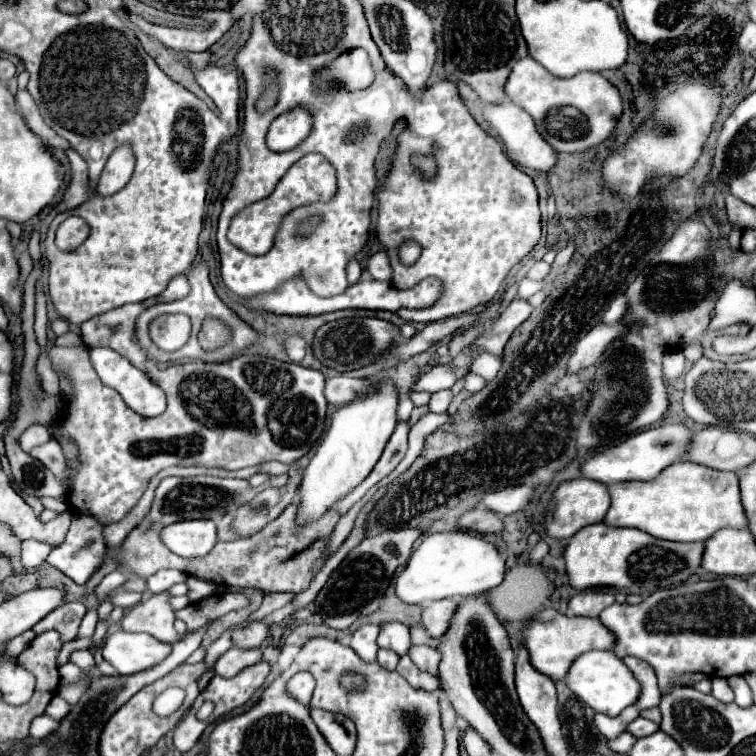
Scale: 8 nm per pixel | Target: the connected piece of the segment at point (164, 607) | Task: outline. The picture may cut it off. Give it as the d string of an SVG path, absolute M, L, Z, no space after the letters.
M160 592L150 596L148 600L136 604L134 608L130 608L120 626L126 632L146 632L150 636L154 636L160 642L176 642L178 638L182 638L176 630L174 630L174 610L168 604L168 594Z

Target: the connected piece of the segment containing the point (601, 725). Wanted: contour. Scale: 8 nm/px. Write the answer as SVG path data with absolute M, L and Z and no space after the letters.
M632 704L628 708L624 708L618 716L606 716L606 714L596 714L594 722L598 726L598 730L606 736L606 738L618 738L626 728L628 722L632 722L638 716L638 708Z

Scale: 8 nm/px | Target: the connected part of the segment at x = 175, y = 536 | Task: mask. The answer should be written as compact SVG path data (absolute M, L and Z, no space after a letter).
M188 520L176 522L162 530L164 544L182 558L196 558L208 554L216 546L216 524L212 520Z

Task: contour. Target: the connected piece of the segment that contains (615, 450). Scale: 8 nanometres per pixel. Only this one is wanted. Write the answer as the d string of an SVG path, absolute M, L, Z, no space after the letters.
M664 424L658 428L650 428L638 434L632 434L630 438L626 438L624 442L618 442L616 446L602 448L594 456L590 456L586 462L582 462L580 472L584 478L592 478L604 484L626 482L626 480L652 480L658 472L662 472L666 466L674 464L682 456L690 438L692 438L692 432L682 424Z

